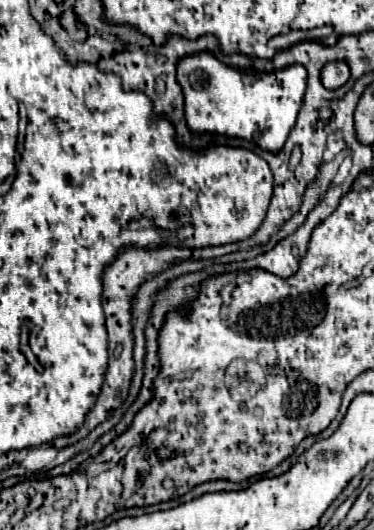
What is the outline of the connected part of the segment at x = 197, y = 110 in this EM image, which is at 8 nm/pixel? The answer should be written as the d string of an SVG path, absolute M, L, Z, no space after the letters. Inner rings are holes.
M208 51L182 57L176 65L176 79L184 93L186 123L192 131L216 131L228 137L242 137L272 153L284 147L306 89L306 69L302 65L290 65L270 73L252 73L250 79L244 79L242 71L218 61Z

